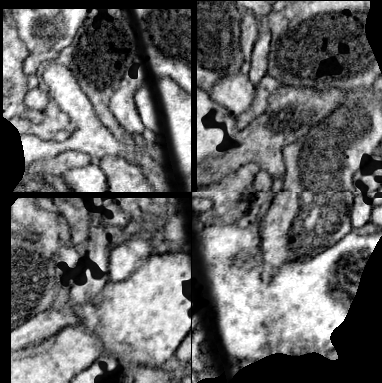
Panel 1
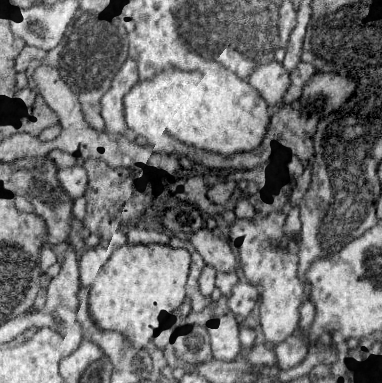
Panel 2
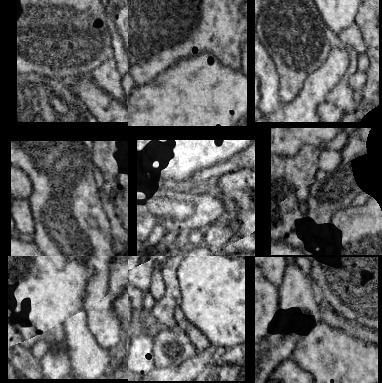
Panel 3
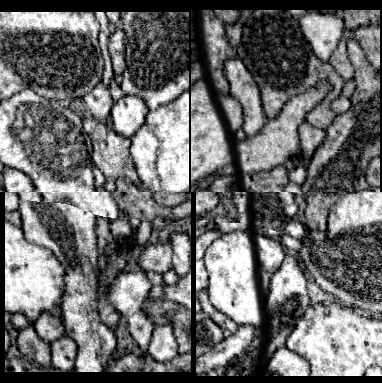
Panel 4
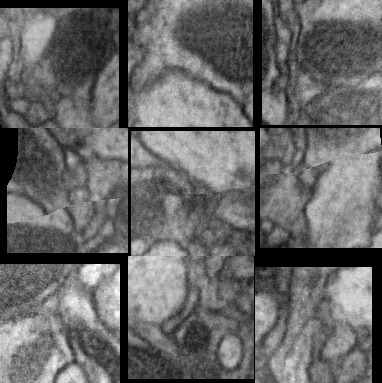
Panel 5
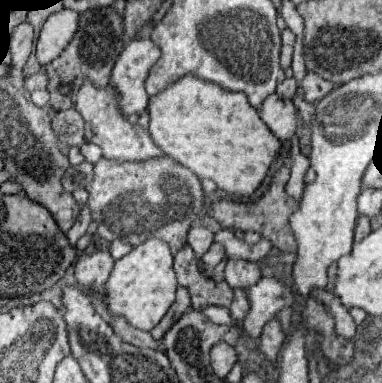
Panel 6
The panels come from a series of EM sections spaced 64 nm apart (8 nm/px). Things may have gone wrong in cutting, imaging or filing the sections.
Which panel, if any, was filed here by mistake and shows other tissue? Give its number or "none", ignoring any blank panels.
none

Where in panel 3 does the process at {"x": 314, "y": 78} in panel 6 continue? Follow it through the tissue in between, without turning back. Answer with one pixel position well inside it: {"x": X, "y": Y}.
{"x": 106, "y": 77}

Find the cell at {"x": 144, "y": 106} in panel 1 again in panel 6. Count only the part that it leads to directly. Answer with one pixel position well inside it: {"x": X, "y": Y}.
{"x": 214, "y": 132}

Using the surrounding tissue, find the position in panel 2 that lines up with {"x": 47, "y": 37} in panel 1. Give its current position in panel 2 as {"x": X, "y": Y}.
{"x": 37, "y": 35}

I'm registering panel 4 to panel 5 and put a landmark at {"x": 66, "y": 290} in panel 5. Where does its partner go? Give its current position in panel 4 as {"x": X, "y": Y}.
{"x": 297, "y": 276}

